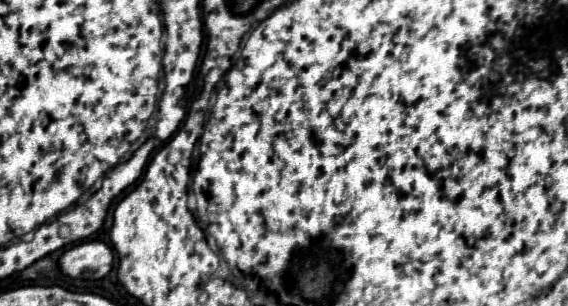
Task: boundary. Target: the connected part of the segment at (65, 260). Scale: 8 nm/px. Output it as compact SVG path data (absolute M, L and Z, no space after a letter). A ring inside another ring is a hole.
M86 241L70 247L58 259L64 275L74 279L102 279L110 273L114 261L112 249L102 241Z

